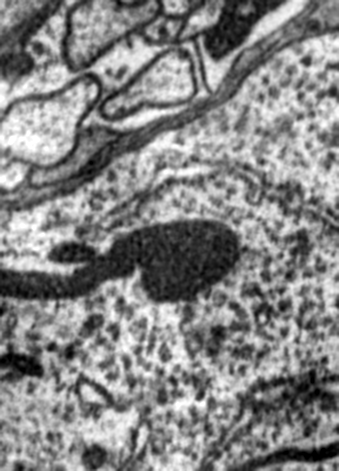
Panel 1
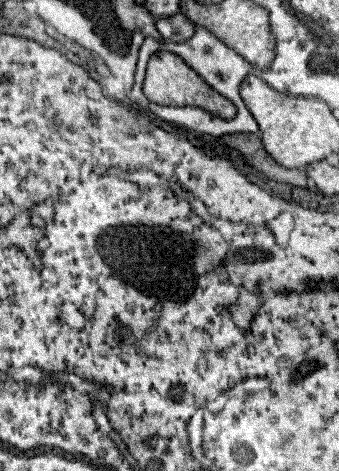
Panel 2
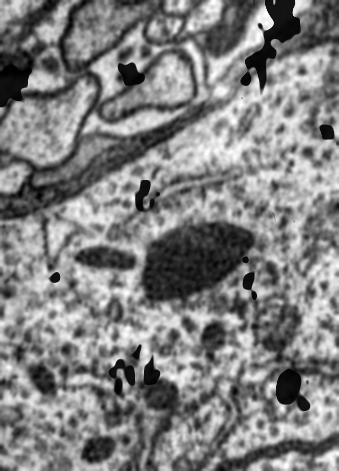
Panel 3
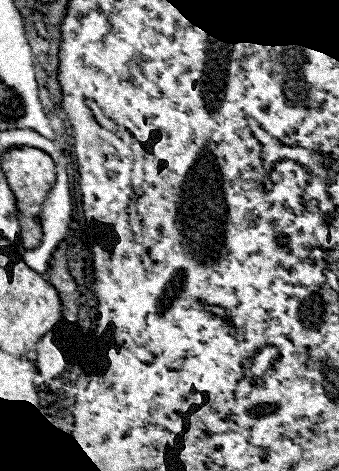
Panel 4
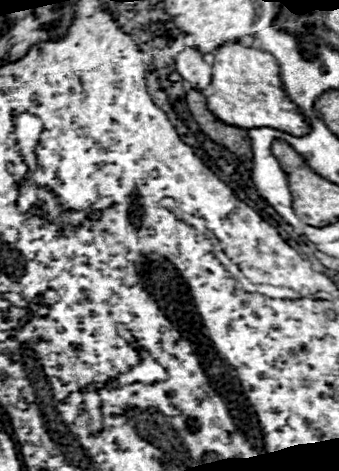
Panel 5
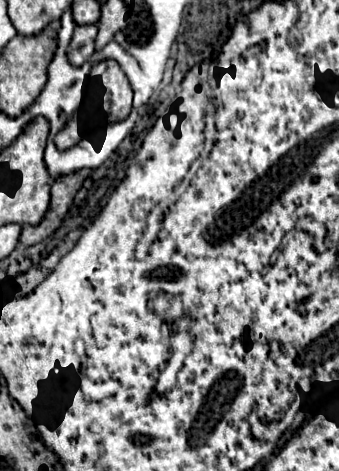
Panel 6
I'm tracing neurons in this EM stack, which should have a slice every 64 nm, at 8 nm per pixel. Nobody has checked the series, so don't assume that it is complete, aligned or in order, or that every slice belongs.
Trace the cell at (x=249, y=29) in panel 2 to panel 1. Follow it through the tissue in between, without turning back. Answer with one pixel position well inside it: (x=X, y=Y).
(x=94, y=25)

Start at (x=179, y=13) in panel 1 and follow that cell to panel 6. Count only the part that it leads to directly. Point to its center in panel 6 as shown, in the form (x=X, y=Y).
(x=87, y=10)

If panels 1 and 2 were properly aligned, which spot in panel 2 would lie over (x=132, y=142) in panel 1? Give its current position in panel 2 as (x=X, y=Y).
(x=206, y=142)

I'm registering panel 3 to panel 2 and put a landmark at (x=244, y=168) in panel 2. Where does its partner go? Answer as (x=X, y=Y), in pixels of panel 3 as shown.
(x=94, y=168)

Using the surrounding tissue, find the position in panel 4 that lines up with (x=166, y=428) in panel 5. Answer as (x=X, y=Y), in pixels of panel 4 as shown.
(x=288, y=83)

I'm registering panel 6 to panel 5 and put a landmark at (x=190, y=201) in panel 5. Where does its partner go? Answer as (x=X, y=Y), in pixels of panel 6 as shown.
(x=132, y=222)

